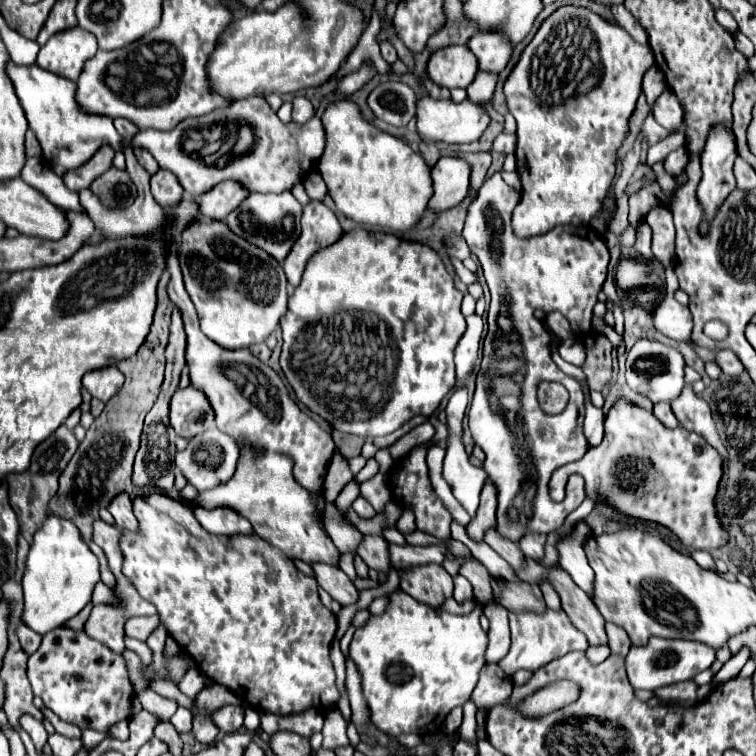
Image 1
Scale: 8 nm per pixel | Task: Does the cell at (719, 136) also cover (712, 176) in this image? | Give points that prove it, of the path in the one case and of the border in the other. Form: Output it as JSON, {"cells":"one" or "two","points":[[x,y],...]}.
{"cells":"one","points":[[716,179]]}

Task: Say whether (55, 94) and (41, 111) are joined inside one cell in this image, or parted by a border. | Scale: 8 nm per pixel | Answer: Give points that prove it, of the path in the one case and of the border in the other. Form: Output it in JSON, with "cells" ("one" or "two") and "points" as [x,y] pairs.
{"cells":"one","points":[[38,106]]}

